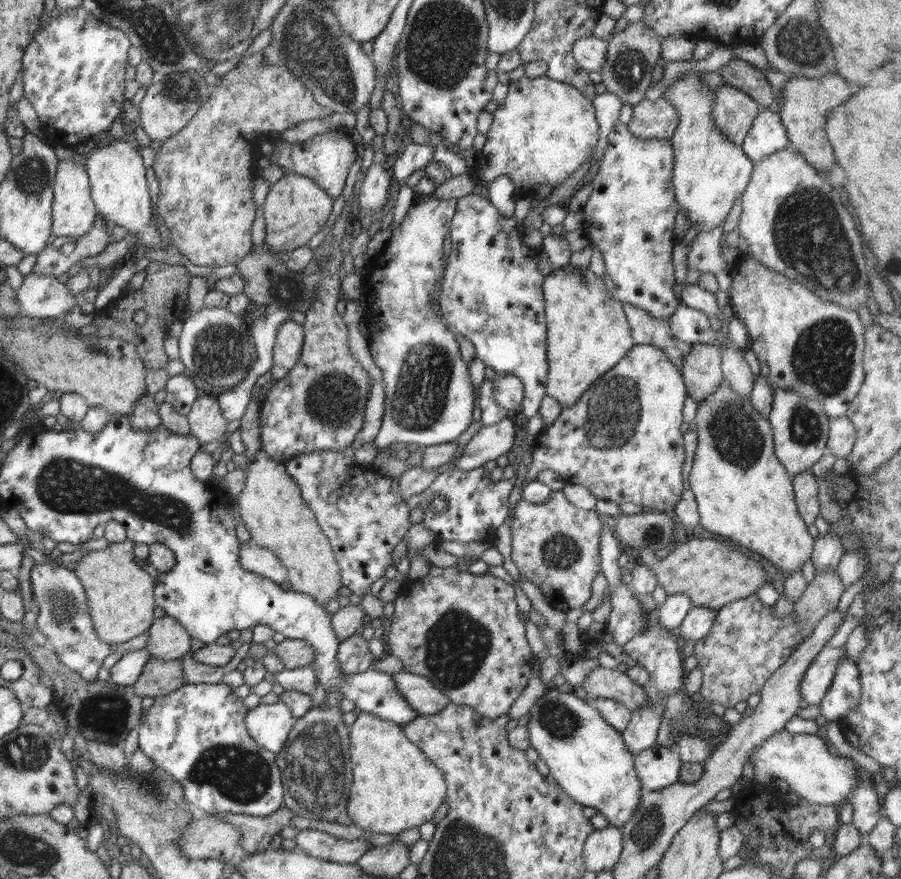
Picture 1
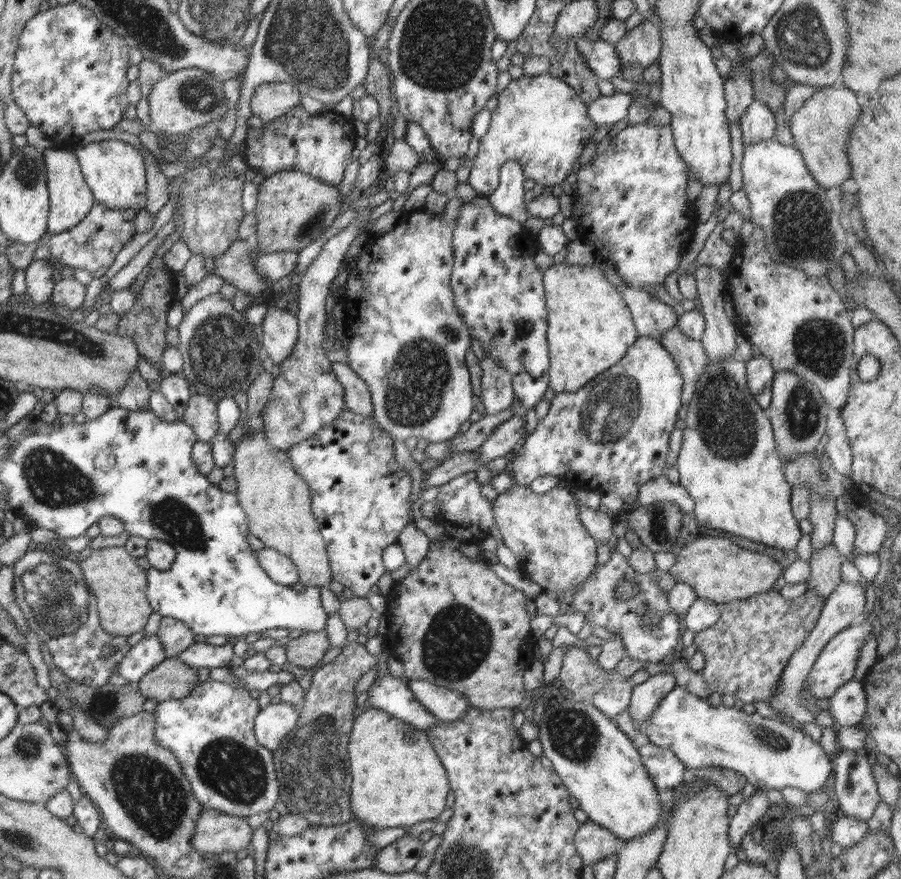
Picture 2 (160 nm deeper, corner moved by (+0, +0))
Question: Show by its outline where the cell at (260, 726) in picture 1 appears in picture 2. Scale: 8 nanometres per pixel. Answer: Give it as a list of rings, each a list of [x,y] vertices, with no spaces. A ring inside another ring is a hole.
[[[280,702],[260,709],[254,720],[254,735],[260,747],[279,753],[284,738],[296,729],[299,710]]]

